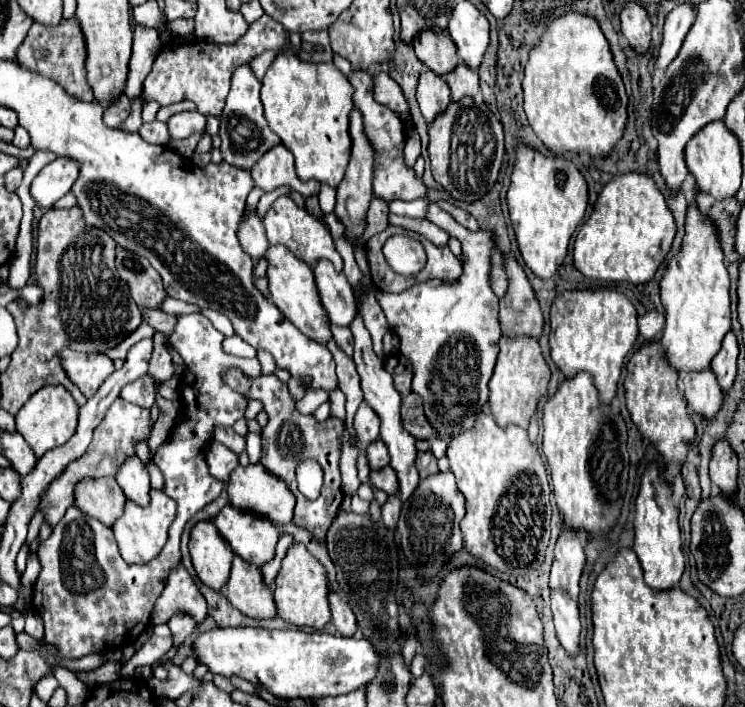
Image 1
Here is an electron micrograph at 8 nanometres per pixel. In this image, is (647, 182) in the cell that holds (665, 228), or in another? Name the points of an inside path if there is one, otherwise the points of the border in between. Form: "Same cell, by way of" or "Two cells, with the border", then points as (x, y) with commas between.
Same cell, by way of (659, 205)

